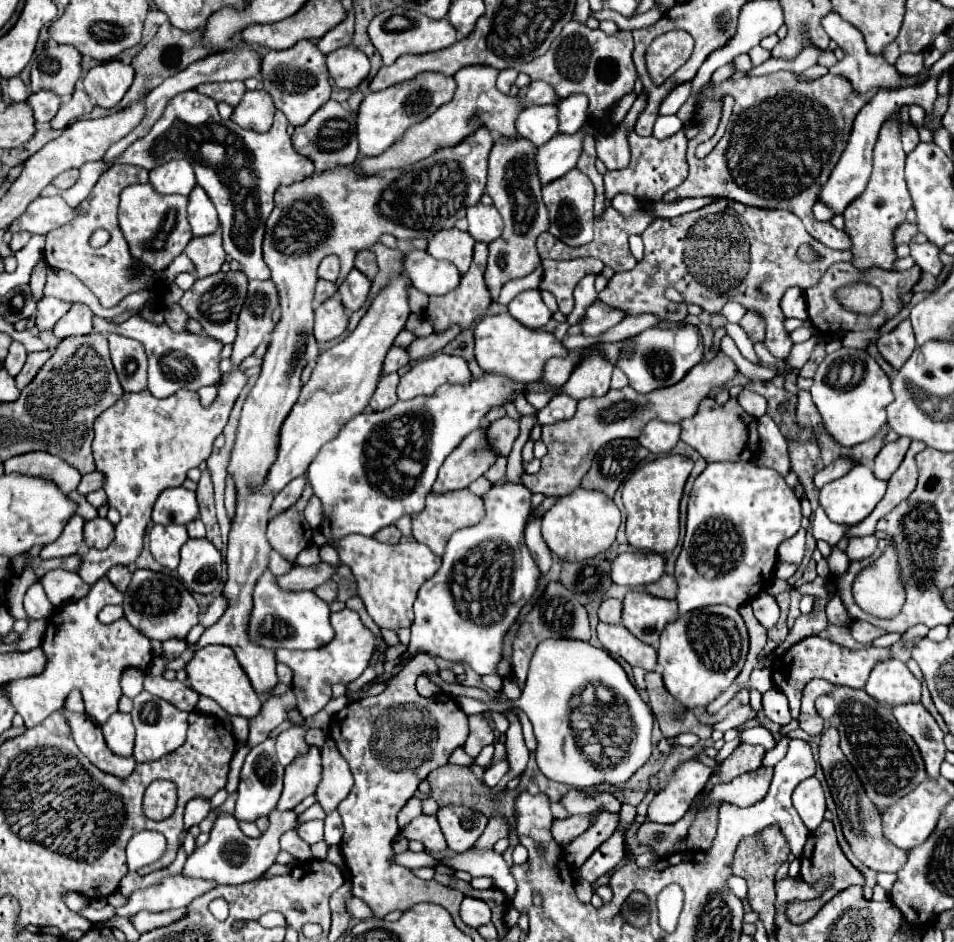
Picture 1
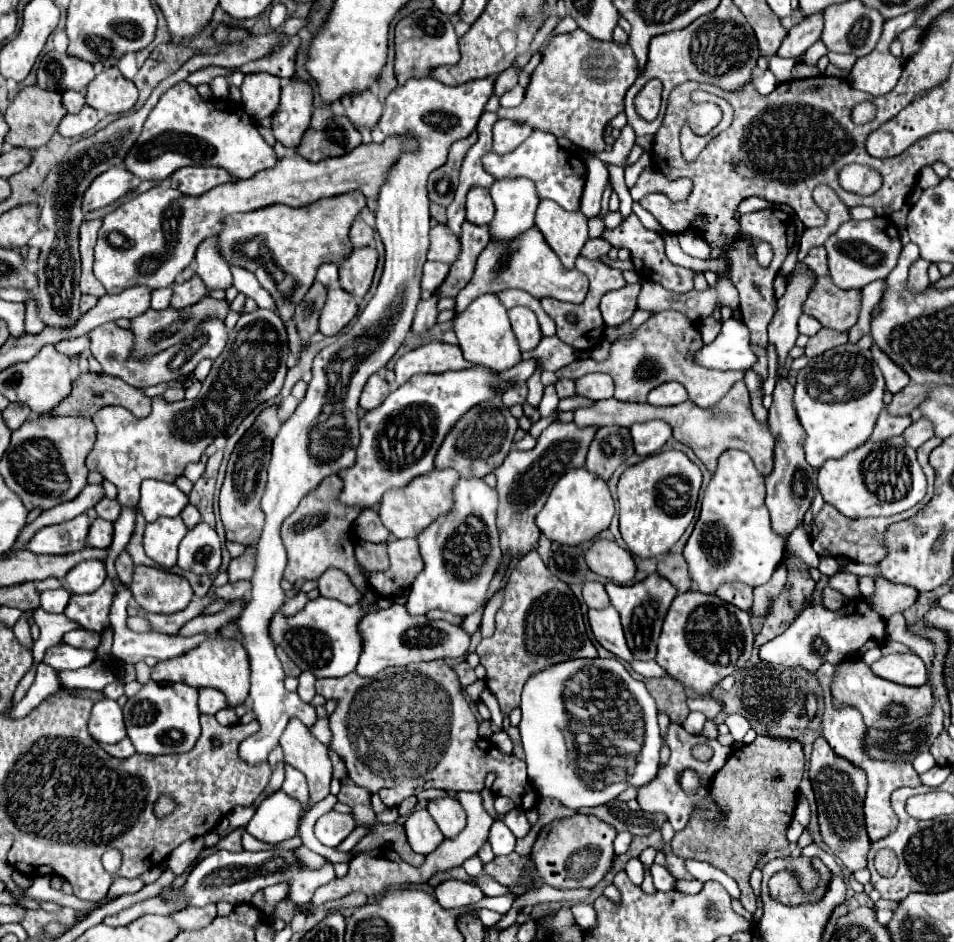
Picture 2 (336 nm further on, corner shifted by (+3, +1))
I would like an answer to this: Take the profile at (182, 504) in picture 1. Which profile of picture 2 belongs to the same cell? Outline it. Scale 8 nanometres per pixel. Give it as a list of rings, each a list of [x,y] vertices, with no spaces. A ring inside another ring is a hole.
[[[146,479],[142,483],[142,495],[138,501],[138,511],[144,515],[146,523],[158,517],[176,517],[188,505],[188,497],[174,485],[164,481]]]

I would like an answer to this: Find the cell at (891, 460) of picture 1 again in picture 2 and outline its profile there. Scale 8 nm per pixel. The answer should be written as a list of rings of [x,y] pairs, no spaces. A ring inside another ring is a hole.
[[[918,419],[916,423],[912,423],[906,431],[904,431],[904,439],[910,447],[918,449],[922,443],[926,443],[928,439],[932,439],[934,433],[932,433],[932,423],[928,419]]]

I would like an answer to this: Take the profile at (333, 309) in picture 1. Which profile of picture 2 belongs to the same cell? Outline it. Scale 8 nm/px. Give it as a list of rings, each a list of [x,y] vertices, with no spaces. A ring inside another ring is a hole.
[[[342,287],[328,289],[326,305],[320,313],[320,333],[324,333],[326,337],[336,335],[342,327],[346,327],[352,321],[356,313],[358,313],[356,297],[352,297]]]

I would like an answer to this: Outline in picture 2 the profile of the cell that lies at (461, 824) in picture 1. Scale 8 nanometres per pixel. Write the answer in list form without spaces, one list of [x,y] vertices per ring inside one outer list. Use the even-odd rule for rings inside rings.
[[[452,797],[432,799],[432,801],[428,801],[426,809],[432,815],[432,819],[436,821],[436,825],[440,827],[440,831],[444,833],[444,837],[448,837],[448,839],[456,837],[466,825],[466,813],[464,813],[462,805]]]

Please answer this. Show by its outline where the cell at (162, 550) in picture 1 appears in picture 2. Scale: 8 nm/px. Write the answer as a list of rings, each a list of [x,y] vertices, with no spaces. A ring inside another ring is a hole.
[[[160,517],[144,529],[144,551],[158,565],[170,569],[178,559],[178,545],[188,533],[182,517]]]

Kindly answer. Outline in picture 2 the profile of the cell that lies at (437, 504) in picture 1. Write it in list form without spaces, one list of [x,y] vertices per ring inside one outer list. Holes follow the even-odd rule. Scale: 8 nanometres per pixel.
[[[432,469],[432,473],[414,477],[408,485],[400,489],[390,489],[388,493],[384,493],[378,509],[382,523],[396,539],[416,537],[432,521],[436,521],[436,517],[452,509],[452,487],[456,485],[458,477],[460,475],[454,469]]]

